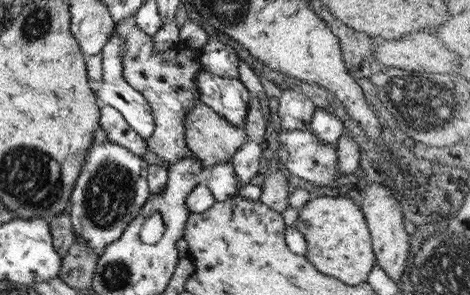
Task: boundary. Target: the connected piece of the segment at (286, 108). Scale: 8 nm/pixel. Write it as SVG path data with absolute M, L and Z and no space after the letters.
M295 89L284 90L278 99L277 115L280 118L281 127L290 130L308 130L314 104Z

